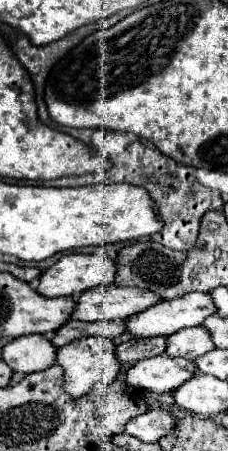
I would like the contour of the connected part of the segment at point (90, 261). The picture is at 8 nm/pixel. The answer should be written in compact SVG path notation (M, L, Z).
M68 253L40 275L36 291L44 297L70 297L98 285L114 283L114 277L114 257L100 253Z

